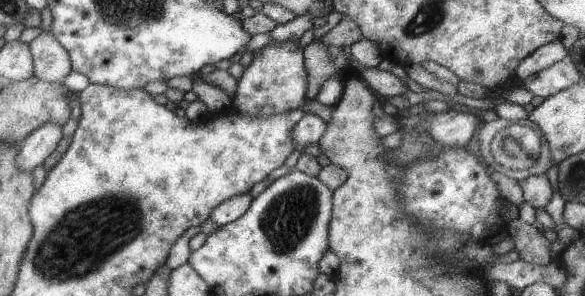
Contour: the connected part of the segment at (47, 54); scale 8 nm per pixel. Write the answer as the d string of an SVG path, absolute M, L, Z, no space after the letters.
M43 31L29 43L34 58L36 78L48 82L60 82L72 71L68 51L50 31Z

